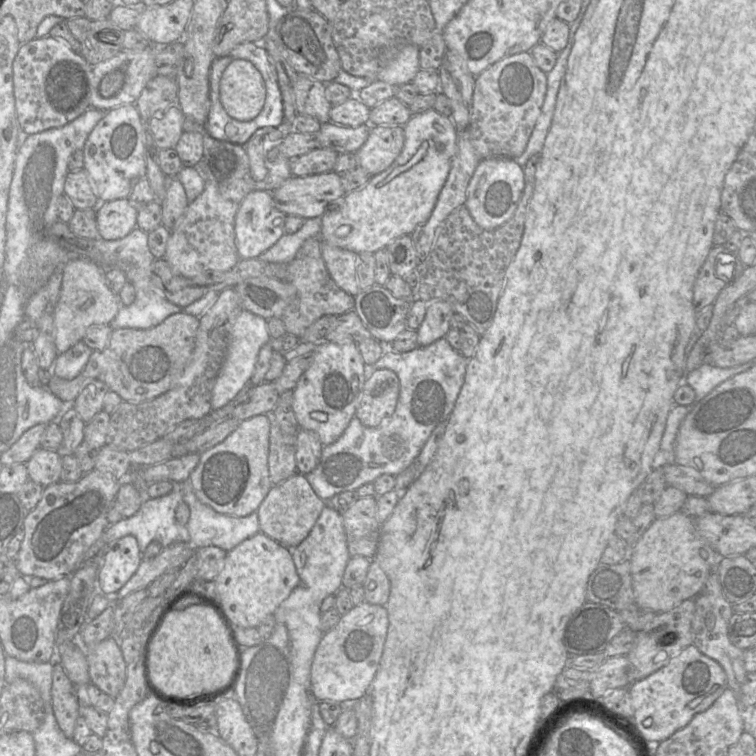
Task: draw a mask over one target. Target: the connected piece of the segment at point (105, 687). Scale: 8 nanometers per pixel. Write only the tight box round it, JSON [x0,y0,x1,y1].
[85,637,126,698]

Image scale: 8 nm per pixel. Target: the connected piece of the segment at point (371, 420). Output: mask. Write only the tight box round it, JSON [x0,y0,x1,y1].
[355,369,400,427]

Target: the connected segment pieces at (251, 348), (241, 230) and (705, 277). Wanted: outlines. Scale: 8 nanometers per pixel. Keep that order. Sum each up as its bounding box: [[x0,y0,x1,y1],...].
[[211,309,271,410],[234,190,286,258],[693,245,744,312]]

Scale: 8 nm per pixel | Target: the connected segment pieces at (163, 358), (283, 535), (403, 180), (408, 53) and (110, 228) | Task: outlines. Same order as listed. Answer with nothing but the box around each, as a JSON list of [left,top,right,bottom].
[[47,312,199,403],[257,473,326,548],[321,109,457,254],[377,44,421,86],[96,198,138,240]]

